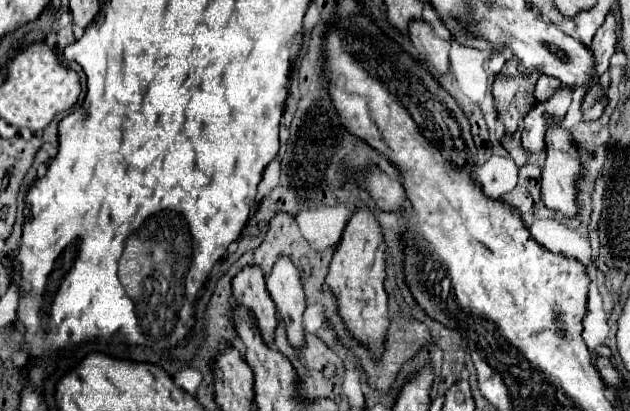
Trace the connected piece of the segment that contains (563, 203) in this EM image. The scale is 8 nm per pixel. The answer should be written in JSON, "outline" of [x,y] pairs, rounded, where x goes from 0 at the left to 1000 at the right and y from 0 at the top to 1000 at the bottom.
{"outline":[[[875,302],[868,331],[868,389],[862,404],[862,423],[859,423],[859,477],[868,506],[875,511],[887,511],[897,526],[913,526],[916,521],[916,448],[925,433],[925,414],[922,414],[922,394],[919,394],[919,375],[910,360],[906,341],[903,341],[903,321],[894,316],[887,302]]]}

